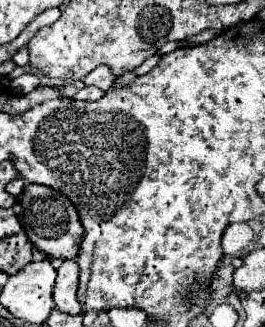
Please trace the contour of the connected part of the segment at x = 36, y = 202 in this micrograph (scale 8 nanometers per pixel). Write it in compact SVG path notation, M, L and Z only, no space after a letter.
M27 184L23 188L23 194L19 198L21 212L19 212L19 222L29 236L29 240L47 256L51 258L61 258L61 260L71 260L77 256L81 238L83 238L83 226L79 222L79 214L75 204L59 190L53 190L43 184Z

